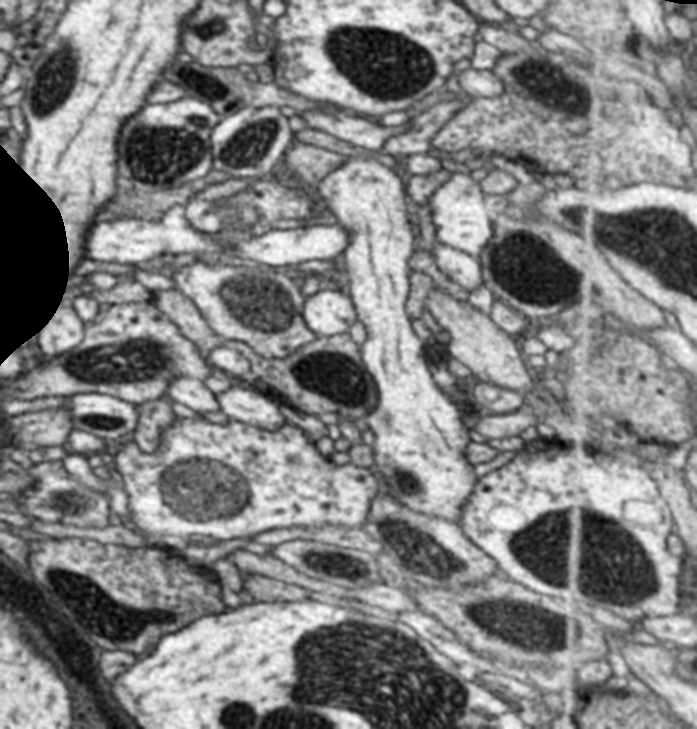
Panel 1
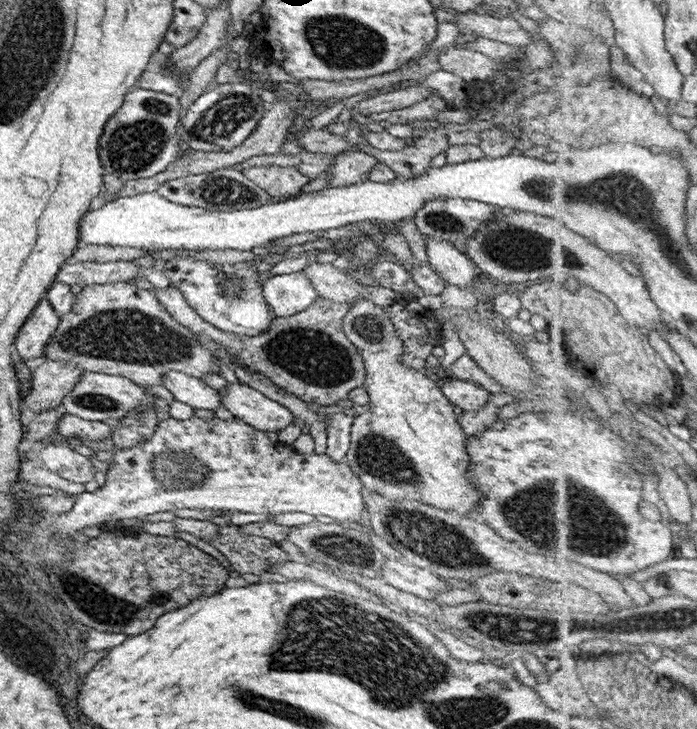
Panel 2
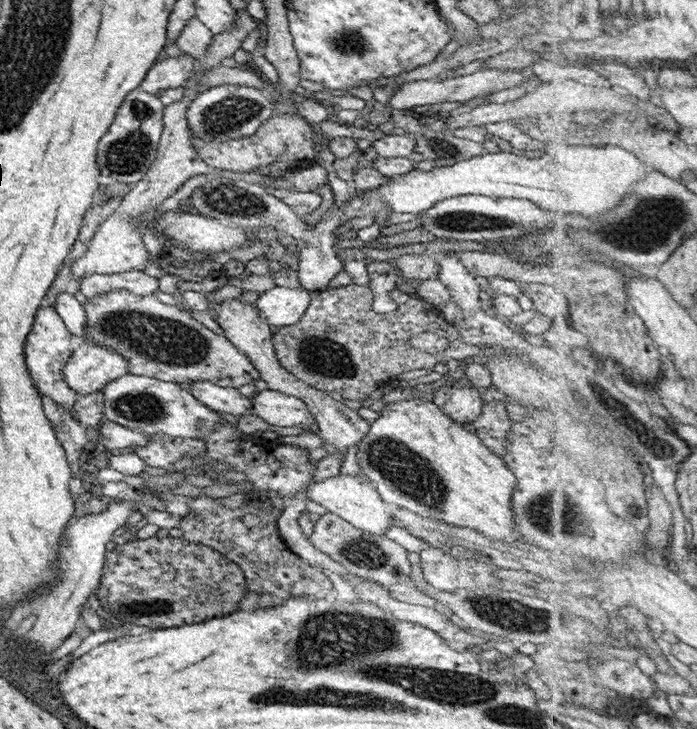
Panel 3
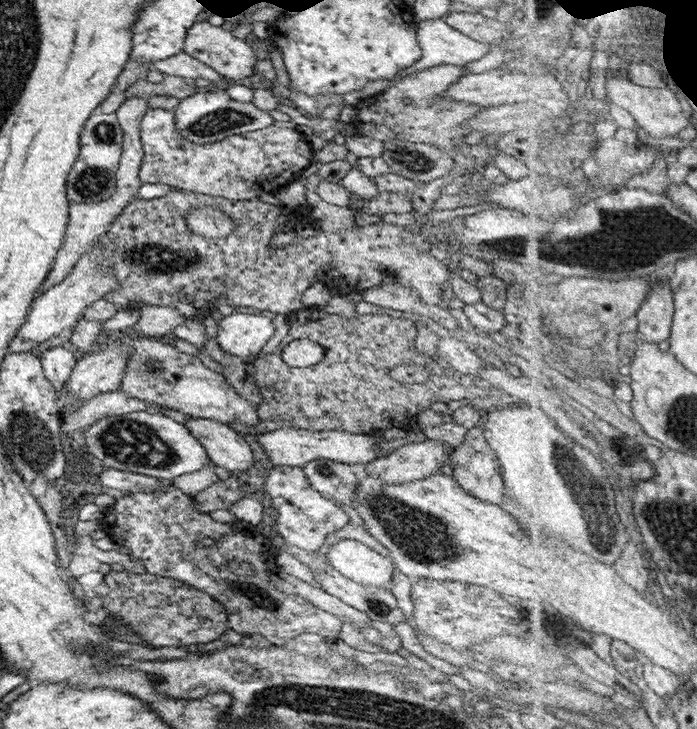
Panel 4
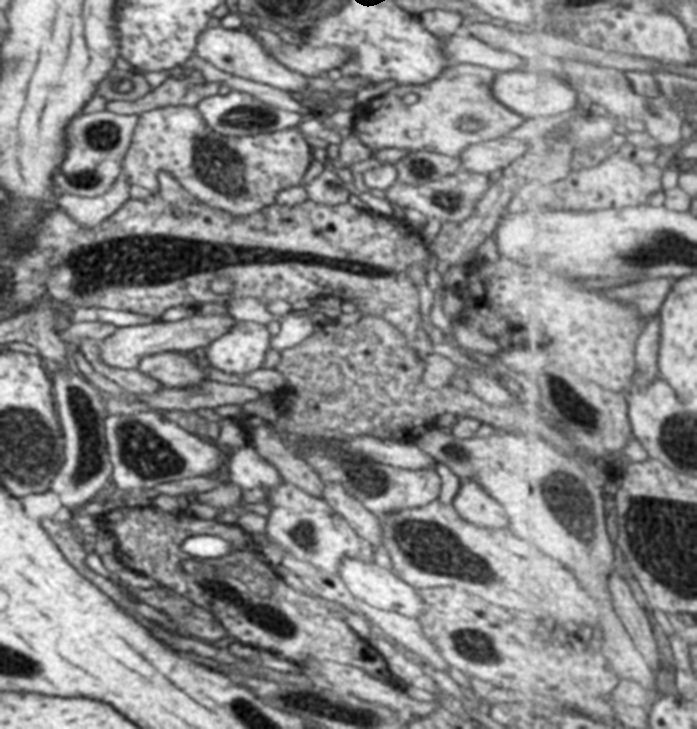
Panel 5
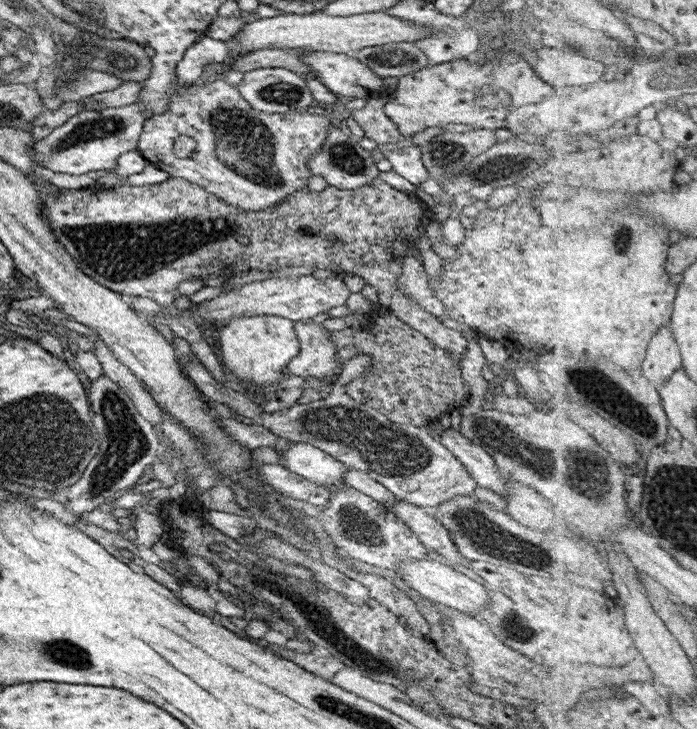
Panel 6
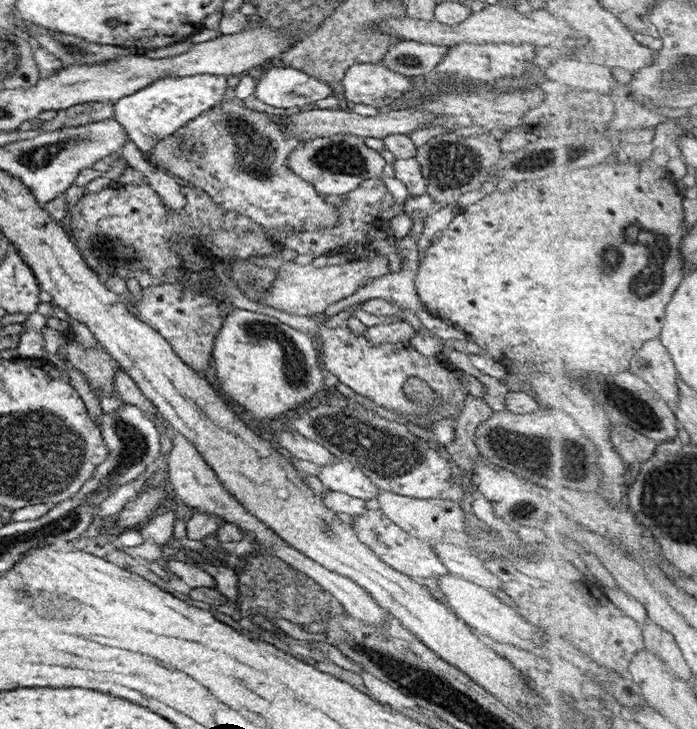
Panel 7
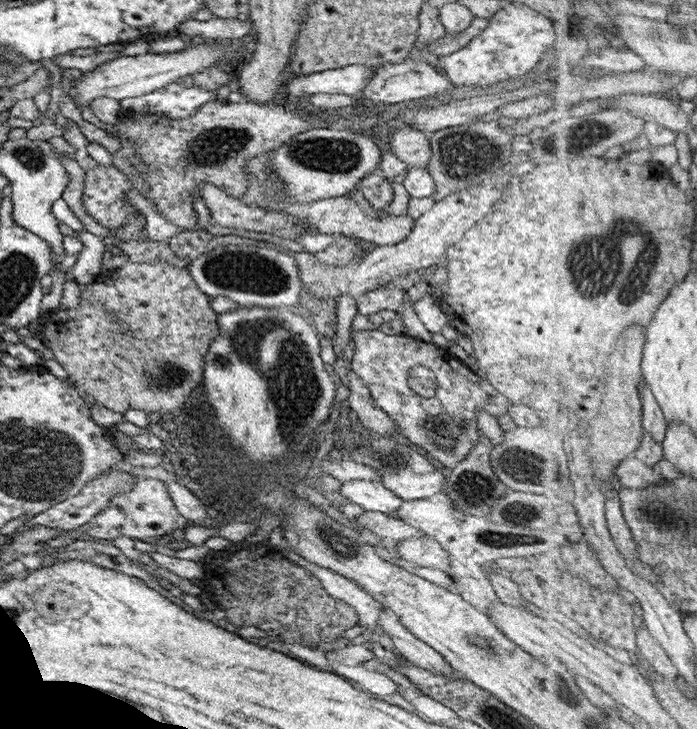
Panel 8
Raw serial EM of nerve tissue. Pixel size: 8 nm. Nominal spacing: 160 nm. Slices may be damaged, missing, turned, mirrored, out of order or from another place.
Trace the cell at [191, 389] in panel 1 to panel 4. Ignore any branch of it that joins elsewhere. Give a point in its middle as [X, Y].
[225, 448]

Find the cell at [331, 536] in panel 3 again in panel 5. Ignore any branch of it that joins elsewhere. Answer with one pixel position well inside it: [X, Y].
[406, 633]

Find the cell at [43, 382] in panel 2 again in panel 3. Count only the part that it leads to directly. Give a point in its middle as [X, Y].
[91, 366]

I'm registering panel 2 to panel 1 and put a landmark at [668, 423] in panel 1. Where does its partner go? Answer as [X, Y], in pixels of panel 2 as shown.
[648, 386]

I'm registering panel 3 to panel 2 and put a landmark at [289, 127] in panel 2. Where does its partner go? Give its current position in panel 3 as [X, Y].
[290, 130]

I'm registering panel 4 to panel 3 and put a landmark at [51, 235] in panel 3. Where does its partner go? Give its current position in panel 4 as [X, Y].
[31, 268]

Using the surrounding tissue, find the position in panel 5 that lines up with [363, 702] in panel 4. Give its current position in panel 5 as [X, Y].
[352, 705]

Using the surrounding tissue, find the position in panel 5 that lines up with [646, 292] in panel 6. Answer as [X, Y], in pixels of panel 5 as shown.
[620, 322]

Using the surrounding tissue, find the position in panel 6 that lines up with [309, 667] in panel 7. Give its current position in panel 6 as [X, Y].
[310, 673]

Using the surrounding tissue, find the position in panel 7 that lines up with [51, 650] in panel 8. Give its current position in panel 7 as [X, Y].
[51, 657]

